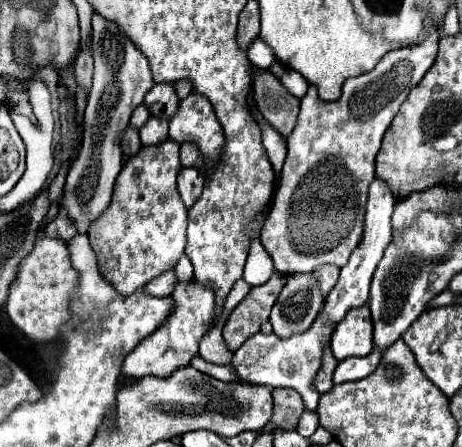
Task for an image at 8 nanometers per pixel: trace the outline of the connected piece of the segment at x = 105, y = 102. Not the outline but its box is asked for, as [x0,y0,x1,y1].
[62,16,154,234]

